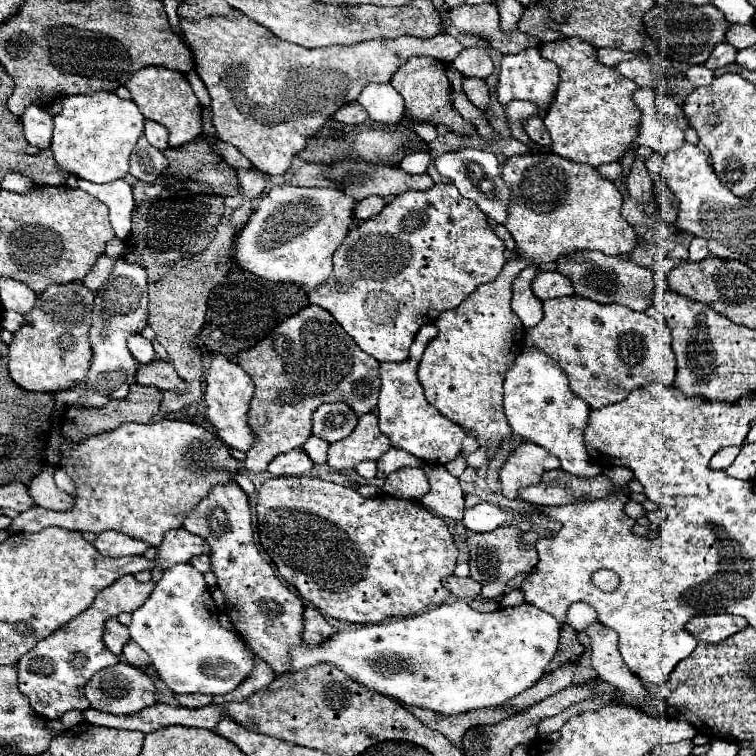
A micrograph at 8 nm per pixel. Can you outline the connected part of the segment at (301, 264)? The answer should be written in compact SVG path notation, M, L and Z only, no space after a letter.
M273 186L261 196L261 202L251 216L249 224L239 232L235 240L235 260L243 270L249 270L269 282L291 282L303 292L311 292L321 286L333 272L333 254L347 238L349 230L357 226L355 208L357 200L347 196L339 188L297 188L297 186Z

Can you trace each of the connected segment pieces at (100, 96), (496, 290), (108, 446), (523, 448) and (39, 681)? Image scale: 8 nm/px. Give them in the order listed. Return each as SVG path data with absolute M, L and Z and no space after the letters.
M103 90L87 96L65 96L61 110L55 114L51 152L61 170L89 182L111 182L125 178L129 156L143 134L145 116L133 100L121 100L115 92Z
M515 256L503 266L497 280L479 286L455 310L443 312L435 322L439 334L429 342L419 362L419 382L425 388L427 400L451 422L471 432L491 454L491 462L501 464L505 458L499 458L493 448L509 442L513 436L503 414L503 378L525 346L525 328L511 310L511 284L527 266L537 264Z
M155 420L155 422L149 422L149 424L135 424L135 422L129 422L129 424L121 424L119 428L111 430L109 434L99 434L99 436L89 436L85 442L79 444L77 450L69 452L67 456L63 456L59 460L59 466L73 478L75 486L77 486L77 492L75 492L75 506L73 510L69 512L49 512L49 510L43 510L41 506L35 506L27 512L21 512L13 522L11 522L11 528L13 532L37 532L37 530L43 530L43 528L49 528L49 526L59 526L59 528L67 528L67 530L79 530L79 532L93 532L93 534L101 534L105 530L117 530L117 532L123 532L127 536L133 536L137 540L143 540L147 542L149 546L161 546L161 540L165 536L167 530L173 530L173 528L181 528L187 514L203 500L209 496L209 492L217 486L217 484L227 484L233 480L233 474L237 474L237 460L231 456L231 448L219 440L215 434L207 432L203 426L199 424L193 424L193 422L179 422L179 420Z
M521 442L499 470L499 478L503 482L503 496L515 498L517 490L523 486L533 486L539 482L545 470L560 468L560 462L553 454L543 450L533 442Z
M131 574L119 578L115 584L107 586L95 596L91 608L75 616L71 622L53 632L47 640L41 640L33 650L29 650L19 662L19 690L29 698L33 710L39 716L49 720L61 718L69 710L87 710L89 700L79 692L83 684L91 680L91 676L107 666L119 664L119 656L115 656L103 642L103 624L107 618L117 616L121 612L131 612L143 606L143 602L153 592L153 582L141 584Z

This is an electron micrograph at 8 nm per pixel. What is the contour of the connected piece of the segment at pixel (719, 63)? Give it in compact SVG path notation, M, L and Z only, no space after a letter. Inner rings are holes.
M723 42L723 44L717 44L717 46L713 48L713 52L711 52L711 56L707 58L705 66L707 66L709 70L717 70L717 68L723 68L723 66L733 64L733 62L735 62L735 56L737 56L737 48L731 46L731 44L727 44L727 42Z

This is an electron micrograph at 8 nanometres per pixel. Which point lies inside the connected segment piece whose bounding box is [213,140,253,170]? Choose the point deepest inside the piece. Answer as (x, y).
(226, 151)

